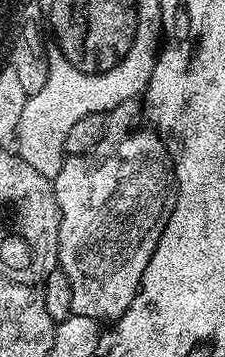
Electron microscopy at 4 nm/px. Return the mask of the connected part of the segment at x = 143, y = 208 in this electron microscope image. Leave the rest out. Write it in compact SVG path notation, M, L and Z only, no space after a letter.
M138 103L118 104L115 107L113 119L108 123L107 137L96 146L95 151L87 156L67 156L63 161L61 170L53 177L55 197L59 207L58 267L62 268L64 274L69 278L69 286L73 286L73 306L71 311L74 315L93 318L100 322L114 322L118 320L121 314L125 314L125 310L129 310L133 298L139 292L139 283L145 274L145 266L149 266L149 258L153 258L153 250L157 250L157 242L161 242L161 234L169 222L169 214L173 214L173 206L177 202L177 194L179 193L179 183L175 177L175 161L171 153L168 152L166 143L161 139L160 133L150 127L147 127L148 129L139 128L136 132L131 132L131 119L138 112L140 115L141 108Z

